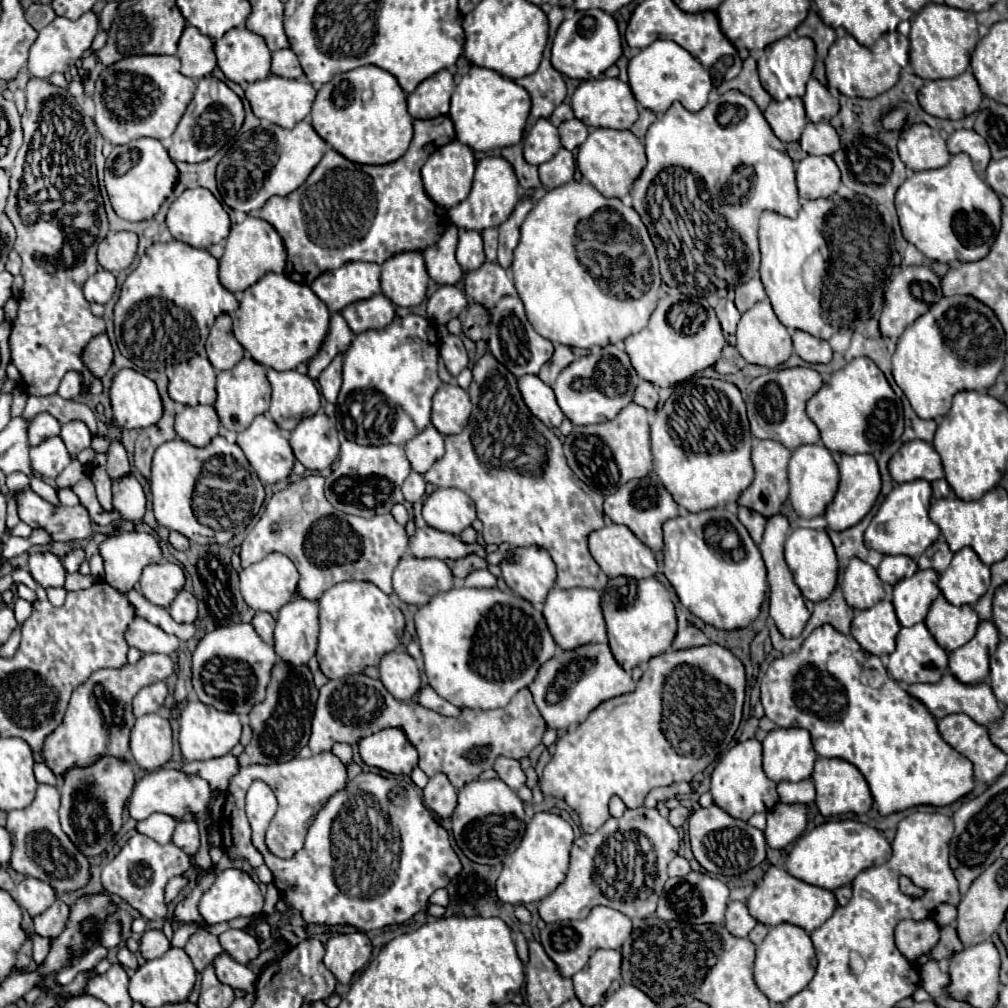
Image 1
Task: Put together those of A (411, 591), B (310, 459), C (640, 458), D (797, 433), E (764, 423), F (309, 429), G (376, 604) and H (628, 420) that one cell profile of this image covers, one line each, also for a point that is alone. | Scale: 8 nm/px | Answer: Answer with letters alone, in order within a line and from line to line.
A
B F
C H
D E
G

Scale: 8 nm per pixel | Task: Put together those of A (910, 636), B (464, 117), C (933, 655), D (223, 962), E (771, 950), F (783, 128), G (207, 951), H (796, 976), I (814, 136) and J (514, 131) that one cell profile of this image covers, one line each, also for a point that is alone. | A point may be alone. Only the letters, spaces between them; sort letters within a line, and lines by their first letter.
A C
B J
D
E H
F
G
I

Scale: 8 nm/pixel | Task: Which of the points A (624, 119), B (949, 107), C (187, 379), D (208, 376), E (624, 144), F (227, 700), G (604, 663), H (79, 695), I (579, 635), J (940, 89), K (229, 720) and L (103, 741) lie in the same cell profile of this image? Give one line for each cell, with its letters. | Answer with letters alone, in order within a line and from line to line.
A
B J
C D
E
F
G
H L
I
K

